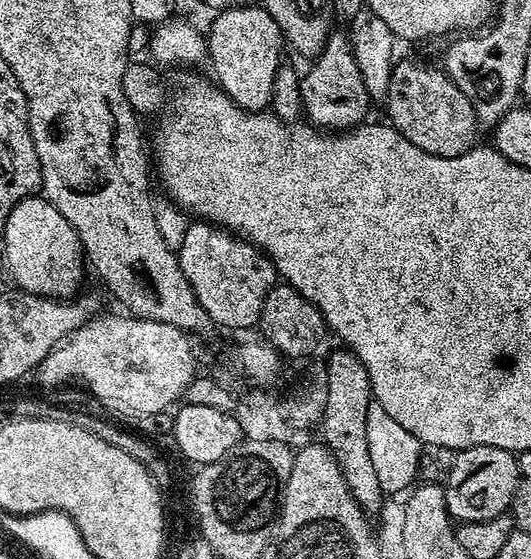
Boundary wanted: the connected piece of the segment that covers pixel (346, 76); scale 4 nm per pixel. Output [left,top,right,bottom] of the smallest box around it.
[300,35,370,130]

